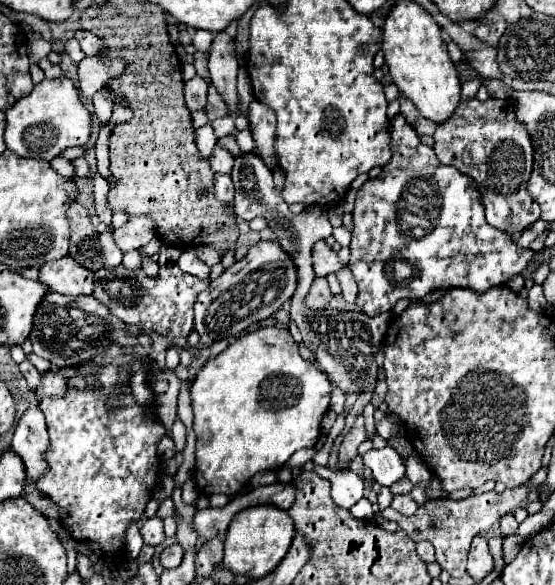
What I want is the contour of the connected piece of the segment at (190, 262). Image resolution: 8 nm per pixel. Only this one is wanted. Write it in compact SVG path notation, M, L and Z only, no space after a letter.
M185 249L179 257L179 267L183 267L183 271L189 271L193 275L203 275L209 277L209 267L205 263L201 263L195 255L195 249Z

